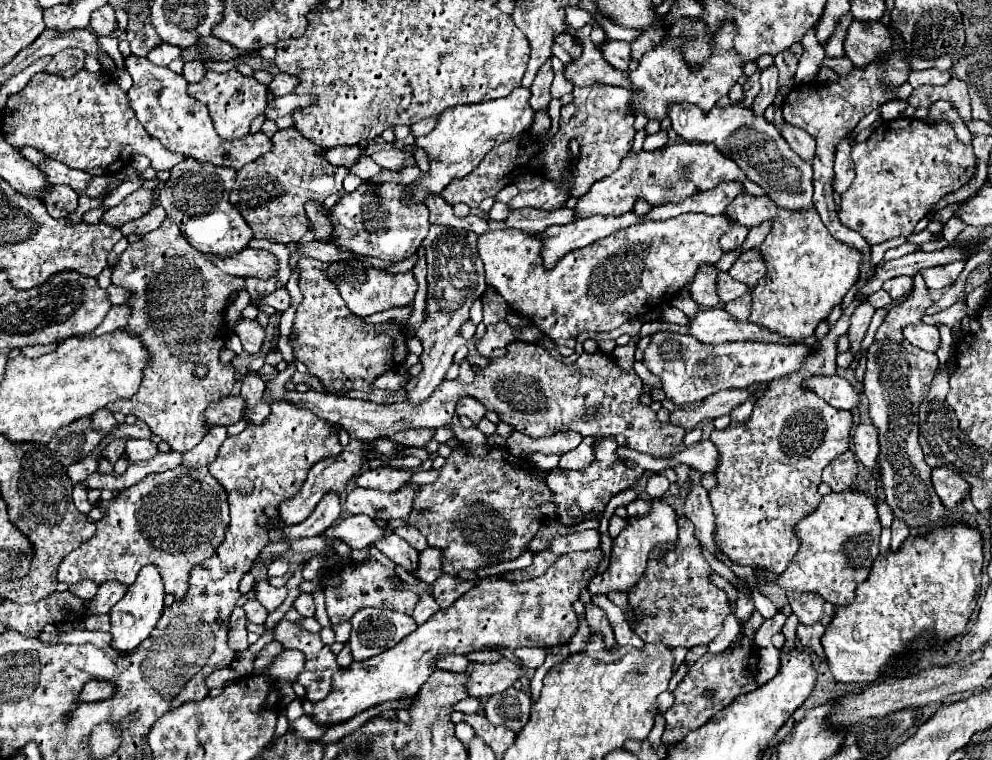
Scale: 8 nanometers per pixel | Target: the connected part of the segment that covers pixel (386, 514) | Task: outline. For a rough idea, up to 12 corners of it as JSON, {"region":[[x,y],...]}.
{"region":[[418,486],[398,492],[354,488],[346,496],[350,514],[404,518]]}

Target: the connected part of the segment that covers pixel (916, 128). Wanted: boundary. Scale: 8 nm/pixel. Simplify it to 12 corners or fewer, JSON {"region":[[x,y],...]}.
{"region":[[882,122],[852,146],[838,218],[910,236],[976,172],[950,124]]}

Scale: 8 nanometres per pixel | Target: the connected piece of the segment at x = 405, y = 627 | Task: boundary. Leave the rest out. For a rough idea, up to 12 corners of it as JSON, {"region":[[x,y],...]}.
{"region":[[362,608],[352,616],[354,660],[416,630],[408,614]]}

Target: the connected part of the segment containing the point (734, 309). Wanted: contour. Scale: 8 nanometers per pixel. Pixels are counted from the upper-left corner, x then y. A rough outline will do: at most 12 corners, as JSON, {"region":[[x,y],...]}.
{"region":[[752,290],[744,300],[724,304],[724,310],[738,320],[748,320]]}

